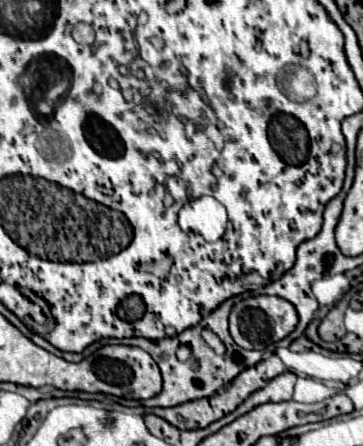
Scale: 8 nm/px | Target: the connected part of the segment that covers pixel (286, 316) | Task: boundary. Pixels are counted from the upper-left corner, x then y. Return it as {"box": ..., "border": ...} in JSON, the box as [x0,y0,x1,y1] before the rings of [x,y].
{"box":[230,296,298,350],"border":[[[278,296],[244,298],[230,312],[230,334],[232,334],[234,342],[246,350],[264,350],[264,346],[272,346],[272,344],[284,340],[296,328],[296,324],[298,324],[298,312],[294,310],[294,306],[290,302],[286,302],[284,298],[278,298]]]}

